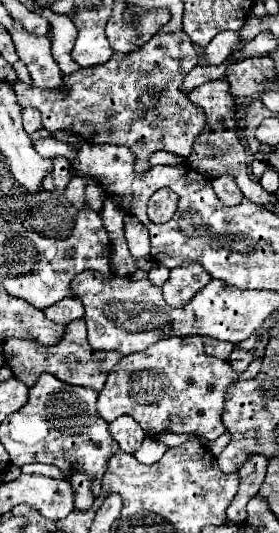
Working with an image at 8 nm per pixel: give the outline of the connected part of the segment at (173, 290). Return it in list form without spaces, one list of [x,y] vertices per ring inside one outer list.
[[[197,262],[183,264],[171,270],[169,280],[163,284],[163,298],[173,308],[185,306],[203,286],[207,286],[211,276]]]

